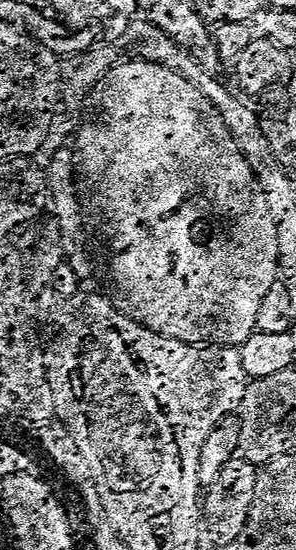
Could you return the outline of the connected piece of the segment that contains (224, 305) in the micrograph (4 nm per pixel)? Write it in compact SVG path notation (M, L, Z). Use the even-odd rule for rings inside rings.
M151 58L116 60L110 68L106 68L106 72L102 72L102 76L98 76L98 80L94 80L94 88L86 92L86 100L74 119L76 139L72 142L70 157L74 196L82 224L82 240L86 240L86 252L90 252L95 289L114 312L138 324L138 328L146 328L183 346L242 348L256 330L258 304L262 304L266 288L270 288L278 274L274 228L270 228L270 212L266 212L266 200L262 200L262 192L254 176L238 152L230 132L226 132L226 124L220 119L213 99L208 99L186 75L179 74L174 67Z

